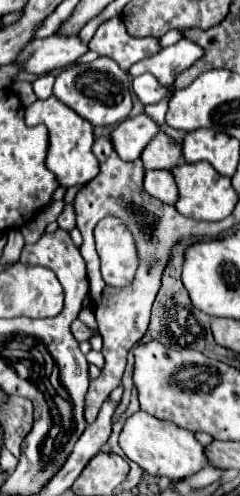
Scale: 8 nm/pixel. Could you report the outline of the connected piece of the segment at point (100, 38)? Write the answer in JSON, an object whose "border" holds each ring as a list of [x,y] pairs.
{"border":[[[121,16],[105,20],[97,28],[89,48],[101,56],[113,58],[123,70],[129,70],[135,62],[151,58],[163,50],[159,44],[159,38],[153,38],[153,36],[133,38],[133,36],[129,36]]]}

